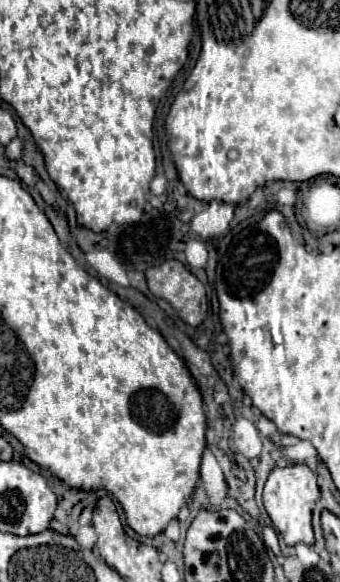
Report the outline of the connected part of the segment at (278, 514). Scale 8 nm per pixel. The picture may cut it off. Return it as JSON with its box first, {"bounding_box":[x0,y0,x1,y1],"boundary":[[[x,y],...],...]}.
{"bounding_box":[264,464,320,546],"boundary":[[[288,464],[284,468],[276,466],[264,486],[264,508],[268,516],[272,518],[274,530],[284,538],[288,546],[294,546],[298,542],[302,544],[314,544],[314,532],[312,532],[312,506],[320,498],[320,490],[316,484],[316,474],[306,464]]]}

